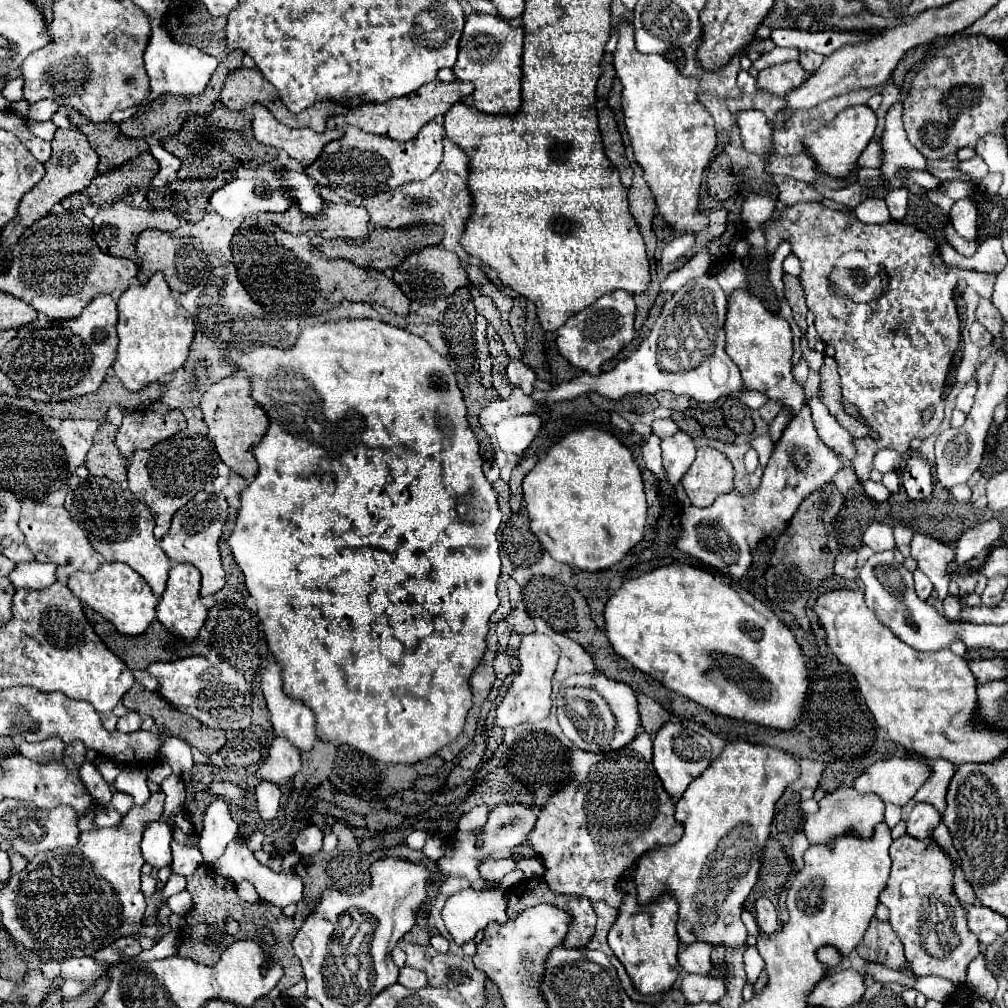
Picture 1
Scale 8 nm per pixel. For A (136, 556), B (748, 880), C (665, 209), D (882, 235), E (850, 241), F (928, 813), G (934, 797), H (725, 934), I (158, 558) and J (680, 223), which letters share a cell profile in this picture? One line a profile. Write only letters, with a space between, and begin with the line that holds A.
A I
B H
C J
D E
F
G

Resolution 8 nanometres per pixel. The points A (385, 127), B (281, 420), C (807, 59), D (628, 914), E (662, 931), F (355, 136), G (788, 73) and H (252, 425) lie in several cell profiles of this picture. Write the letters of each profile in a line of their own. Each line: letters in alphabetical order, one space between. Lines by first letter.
A
B
C
D E
F
G
H

